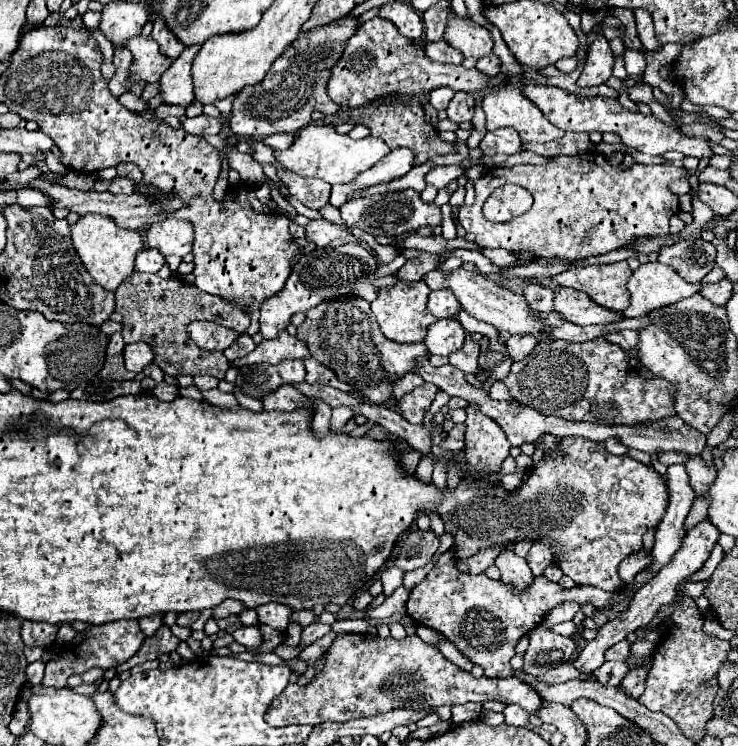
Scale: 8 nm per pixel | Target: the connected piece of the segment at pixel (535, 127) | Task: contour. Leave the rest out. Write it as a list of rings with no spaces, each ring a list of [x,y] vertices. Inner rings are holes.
[[[506,84],[494,92],[490,92],[488,96],[484,96],[482,100],[482,108],[486,112],[486,128],[492,132],[492,130],[498,130],[498,128],[516,128],[522,136],[524,142],[550,142],[550,140],[556,140],[556,138],[562,138],[564,136],[564,130],[556,128],[542,112],[540,108],[536,108],[536,104],[532,100],[526,100],[526,96],[520,92],[520,86],[514,86],[514,84]]]

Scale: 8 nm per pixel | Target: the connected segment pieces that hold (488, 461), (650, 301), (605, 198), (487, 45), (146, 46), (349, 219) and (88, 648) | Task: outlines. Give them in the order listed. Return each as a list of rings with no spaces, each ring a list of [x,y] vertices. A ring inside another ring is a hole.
[[[476,404],[466,408],[466,448],[464,460],[476,478],[500,472],[504,458],[510,454],[510,442],[502,428],[480,412]]]
[[[648,262],[640,264],[640,268],[630,276],[628,290],[632,294],[632,302],[624,310],[624,316],[636,318],[696,294],[700,290],[700,284],[690,284],[682,280],[674,272],[674,268],[666,264]]]
[[[576,154],[576,156],[552,156],[546,166],[530,166],[520,164],[512,168],[490,168],[476,184],[476,200],[472,206],[460,206],[458,218],[466,232],[472,232],[476,236],[476,244],[482,248],[504,248],[508,252],[518,254],[520,250],[530,250],[536,256],[544,258],[562,258],[562,260],[582,260],[590,256],[600,256],[618,248],[624,248],[630,244],[636,236],[666,236],[670,218],[678,212],[678,196],[668,190],[668,184],[674,180],[680,180],[688,176],[690,172],[686,168],[678,168],[674,164],[634,164],[632,168],[624,166],[612,166],[598,154]],[[504,184],[518,184],[526,188],[534,204],[528,212],[522,216],[502,222],[502,224],[488,224],[488,220],[482,214],[482,204],[488,200],[488,196],[494,192],[494,188],[500,188]]]
[[[448,16],[448,28],[444,40],[456,50],[460,50],[464,56],[472,56],[476,60],[492,54],[494,48],[494,40],[486,28],[458,16],[454,18]]]
[[[136,36],[128,42],[128,48],[134,56],[132,60],[132,76],[128,80],[126,86],[130,86],[132,80],[148,80],[148,82],[158,82],[162,78],[162,74],[170,68],[170,64],[174,62],[172,58],[164,56],[160,52],[160,46],[154,38],[150,36]]]
[[[400,190],[390,194],[378,194],[368,198],[356,198],[350,202],[344,202],[340,206],[342,220],[348,226],[358,226],[366,234],[372,236],[400,236],[410,230],[418,230],[422,226],[440,226],[442,224],[442,212],[436,204],[426,204],[420,198],[420,192],[416,190]]]
[[[118,620],[118,622],[100,624],[100,626],[90,626],[88,630],[78,632],[56,660],[50,660],[46,664],[46,676],[42,684],[52,688],[64,688],[66,680],[74,674],[82,674],[94,666],[108,670],[112,666],[124,664],[140,650],[142,642],[144,642],[144,634],[138,626],[138,620]]]

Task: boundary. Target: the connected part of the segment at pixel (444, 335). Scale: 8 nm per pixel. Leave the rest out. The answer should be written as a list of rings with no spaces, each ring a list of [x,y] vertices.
[[[446,318],[446,320],[438,320],[428,328],[424,344],[428,348],[428,354],[450,356],[452,352],[462,348],[464,334],[466,332],[456,318]]]

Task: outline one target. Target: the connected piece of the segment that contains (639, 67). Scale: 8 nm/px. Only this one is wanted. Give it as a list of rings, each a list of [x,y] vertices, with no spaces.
[[[626,50],[624,52],[624,66],[630,76],[638,78],[646,70],[646,56],[640,50]]]

